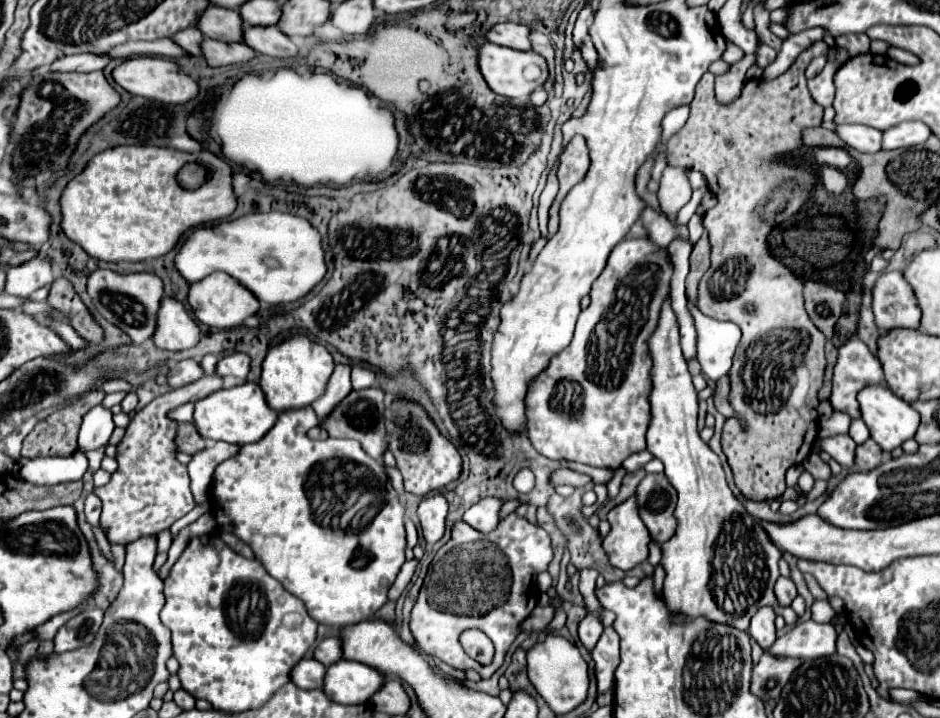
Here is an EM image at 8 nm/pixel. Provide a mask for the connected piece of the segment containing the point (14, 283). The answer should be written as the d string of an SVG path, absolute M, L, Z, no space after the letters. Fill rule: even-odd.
M36 256L6 272L6 294L30 296L40 286L48 286L52 282L54 282L52 260L46 256Z

